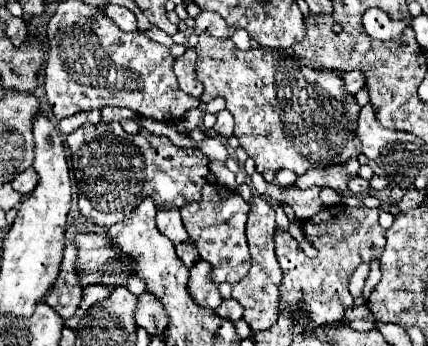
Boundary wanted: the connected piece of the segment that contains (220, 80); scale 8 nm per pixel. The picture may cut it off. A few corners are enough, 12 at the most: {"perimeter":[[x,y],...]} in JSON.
{"perimeter":[[200,34],[202,104],[224,98],[256,172],[362,152],[334,70]]}

